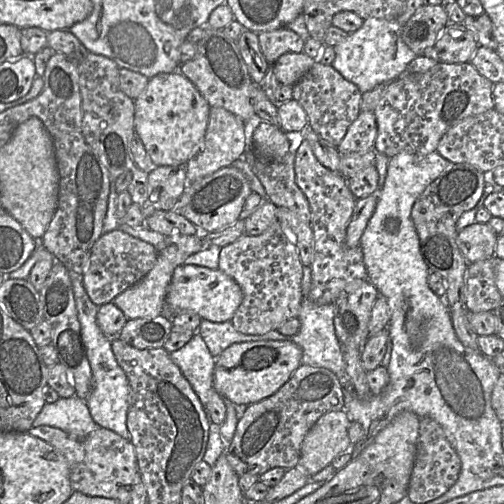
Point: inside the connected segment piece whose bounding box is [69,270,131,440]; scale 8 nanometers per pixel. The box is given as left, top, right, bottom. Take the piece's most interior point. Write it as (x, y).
(108, 402)

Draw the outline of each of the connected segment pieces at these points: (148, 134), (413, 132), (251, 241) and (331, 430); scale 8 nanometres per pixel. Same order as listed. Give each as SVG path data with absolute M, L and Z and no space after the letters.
M179 71L149 78L146 89L134 100L134 104L135 132L153 165L186 165L198 153L204 142L210 105L196 86Z
M438 62L433 68L421 73L403 73L387 84L387 92L381 97L373 113L377 123L375 151L392 158L400 153L429 154L437 151L444 134L466 117L479 115L494 108L494 84L482 76L470 62Z
M279 222L258 236L244 234L221 248L218 269L230 276L241 288L243 300L231 323L247 335L277 330L287 320L297 318L301 302L303 265L296 246L291 243Z
M343 410L322 415L306 434L298 466L312 477L352 447L348 436L350 420Z

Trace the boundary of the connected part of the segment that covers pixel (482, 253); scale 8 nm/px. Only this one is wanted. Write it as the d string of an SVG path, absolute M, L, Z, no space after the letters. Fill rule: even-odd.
M476 222L458 232L457 245L471 264L495 256L497 239L498 235L489 223Z

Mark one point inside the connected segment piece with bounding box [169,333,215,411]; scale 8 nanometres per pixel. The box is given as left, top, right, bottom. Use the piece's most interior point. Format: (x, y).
(195, 361)

